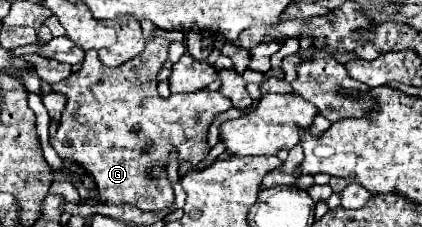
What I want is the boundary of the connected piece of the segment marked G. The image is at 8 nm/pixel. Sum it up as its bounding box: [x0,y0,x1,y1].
[50,20,232,211]

